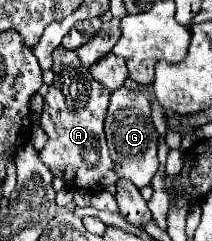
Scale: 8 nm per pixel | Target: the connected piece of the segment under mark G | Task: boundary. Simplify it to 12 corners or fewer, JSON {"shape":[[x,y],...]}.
{"shape":[[140,89],[110,97],[104,131],[118,177],[150,185],[158,133]]}

